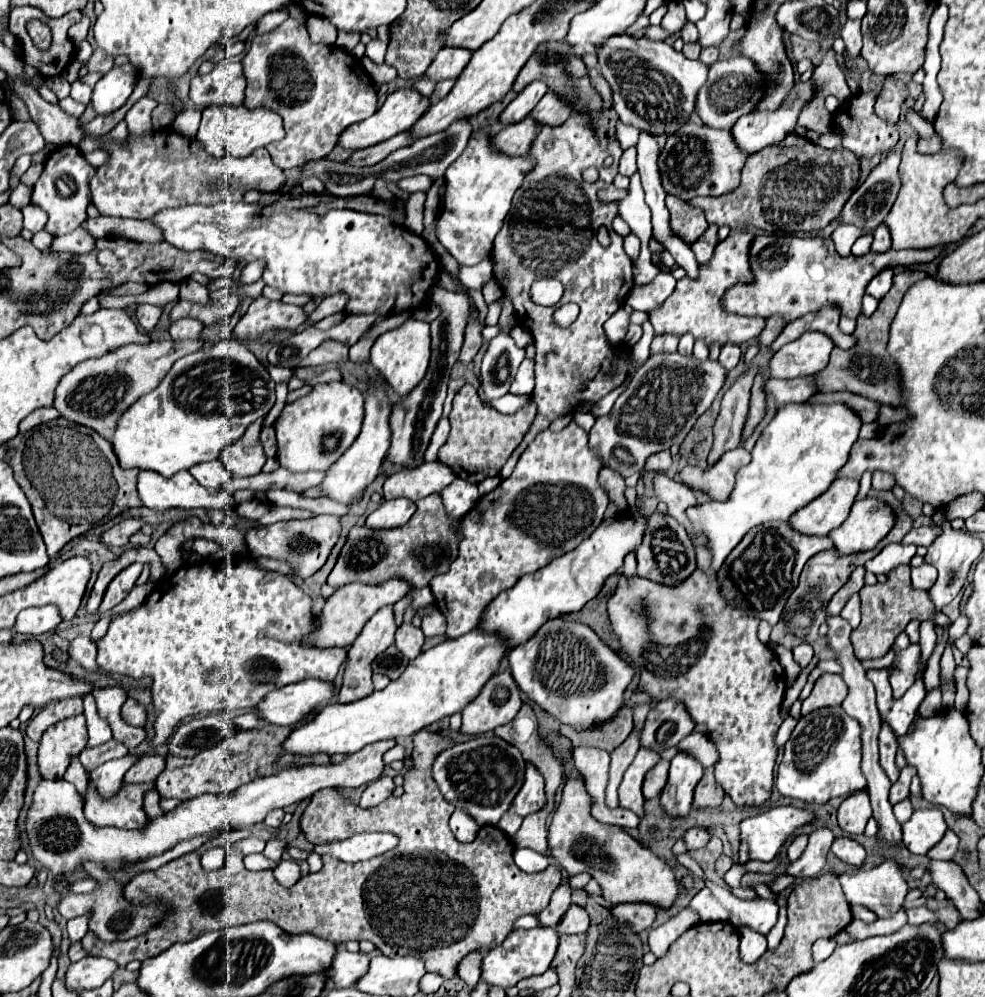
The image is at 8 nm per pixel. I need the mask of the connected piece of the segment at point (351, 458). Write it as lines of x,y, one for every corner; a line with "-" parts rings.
369,384
365,396
365,420
363,420
361,434
351,444
351,448
327,470
327,476
321,484
327,498
337,500
341,504
349,504
363,488
367,488
367,484
371,484
377,478
381,462
389,450
389,434
391,434
389,416
391,416
391,408
383,384

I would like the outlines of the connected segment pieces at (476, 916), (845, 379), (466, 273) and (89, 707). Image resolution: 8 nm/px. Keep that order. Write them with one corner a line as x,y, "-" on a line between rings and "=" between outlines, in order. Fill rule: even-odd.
421,730
413,736
411,758
415,762
415,768
405,772
403,796
399,798
391,796
379,806
365,810
349,802
349,798
345,798
341,792
327,788
311,796
311,802
299,820
303,834
306,839
314,839
314,845
325,844
328,842
328,837
339,837
339,840
345,840
361,832
391,832
399,838
399,844
393,850
357,864
341,862
324,855
322,856
323,868
317,874
303,876
293,888
283,888
275,880
271,870
263,870
263,872
243,870
229,878
225,878
219,870
207,872
201,868
199,862
201,856
197,852
191,852
161,866
159,870
135,876
125,886
125,898
129,902
141,904
141,902
151,902
161,898
165,904
173,906
173,914
169,914
161,924
151,928
147,934
125,942
107,944
95,938
91,932
87,932
87,936
81,942
83,948
93,956
107,956
119,966
127,966
131,960
143,962
147,958
161,954
165,948
177,942
195,940
205,932
215,932
215,930
231,928
237,924
249,924
257,920
271,920
289,934
309,932
325,940
331,940
335,944
345,944
349,940
357,940
357,942
369,940
387,958
395,958
395,956
421,958
425,962
427,972
437,972
443,978
455,978
455,970
461,958
465,958
469,952
479,948
489,950
499,946
505,940
505,936
511,932
511,926
519,916
541,912
549,904
553,890
559,886
561,872
553,864
539,874
521,872
513,862
513,852
515,852
513,840
495,826
481,828
477,838
471,844
461,844
455,840
448,824
455,807
443,798
443,794
437,790
437,784
433,782
431,776
433,758
437,758
437,754
441,754
441,750
447,750
449,746
453,746
451,738
443,738
439,734
=
907,270
907,272
899,272
893,276
893,286
891,290
879,300
879,308
873,312
873,316
859,316
857,318
857,330
855,330
855,338
857,338
857,346
853,346
851,350
841,350
835,346
831,360
827,364
827,368
823,372
817,374
817,382
819,382
819,390
821,392
839,392
839,390
849,390
853,394
861,394
869,400
881,402
885,406
901,406
903,398
901,398
901,374
897,370
897,364
893,362
893,358
889,358
887,352
887,340
889,340
889,326
897,314
897,308
905,296
905,292
919,282
921,278
927,278
925,272
921,270
-
873,324
875,324
875,350
873,350
-
893,368
895,368
895,388
893,388
=
483,260
475,266
461,266
459,270
459,280
461,284
465,286
475,286
477,290
481,290
481,286
485,282
489,282
493,278
493,266
491,266
491,260
=
85,696
83,704
85,704
85,712
83,714
87,718
87,730
89,730
89,744
87,744
87,748
99,746
99,744
103,744
103,742
107,742
111,738
111,728
105,722
105,718
99,716
93,696

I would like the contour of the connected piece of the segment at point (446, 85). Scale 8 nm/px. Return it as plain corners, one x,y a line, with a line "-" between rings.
441,80
441,82
437,82
437,84
435,84
435,92
433,92
433,96
431,96
431,102
437,102
437,100
441,100
443,96
447,96
447,94
451,92
453,84
455,84
455,80

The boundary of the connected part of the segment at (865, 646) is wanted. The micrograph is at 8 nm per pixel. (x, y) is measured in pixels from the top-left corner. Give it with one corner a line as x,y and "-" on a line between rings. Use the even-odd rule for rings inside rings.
907,564
893,568
887,576
887,582
875,584
875,586
863,586
859,596
861,596
861,624
851,634
853,652
857,654
859,660
883,658
893,648
895,638
905,630
905,626
911,620
923,622
925,618
933,618
933,622
943,628
947,628
951,624
943,612
933,614
933,604
931,604
927,591
913,589
909,582
909,566

